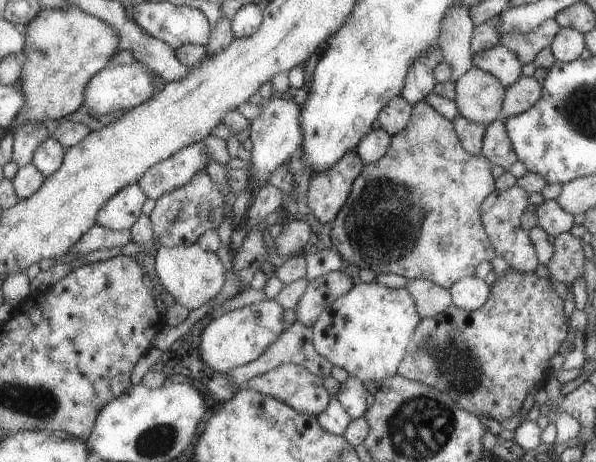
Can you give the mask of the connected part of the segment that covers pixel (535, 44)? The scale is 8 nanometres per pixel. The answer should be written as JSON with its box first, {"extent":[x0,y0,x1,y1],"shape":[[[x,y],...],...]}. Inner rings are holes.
{"extent":[499,18,559,65],"shape":[[[548,18],[526,34],[522,32],[502,34],[499,37],[499,44],[511,51],[523,65],[531,62],[543,47],[550,45],[559,28],[554,18]]]}

